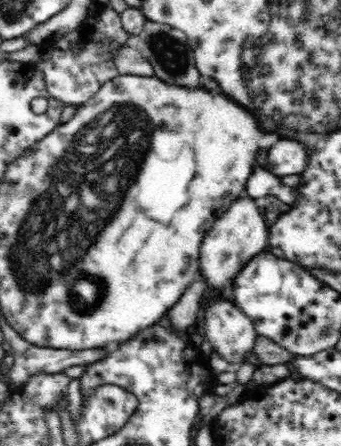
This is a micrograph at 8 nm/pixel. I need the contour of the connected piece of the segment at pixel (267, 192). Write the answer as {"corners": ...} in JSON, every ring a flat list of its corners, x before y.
{"corners":[[259,165,254,167,250,178,248,178,248,184,245,189,249,198,262,199,264,196,275,196,279,198,284,204,292,205,296,202,298,195,298,188,289,188,282,184,280,178,271,174,266,168,262,168]]}

